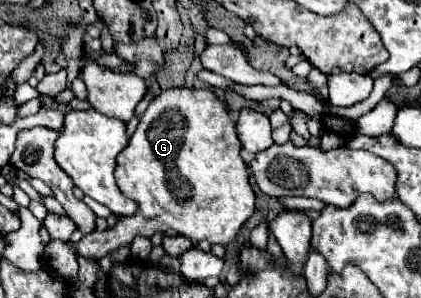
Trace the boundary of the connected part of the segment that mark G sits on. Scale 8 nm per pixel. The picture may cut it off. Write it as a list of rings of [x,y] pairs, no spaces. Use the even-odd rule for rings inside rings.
[[[172,88],[164,90],[150,102],[128,146],[116,160],[116,182],[128,198],[138,202],[138,212],[134,216],[118,218],[118,224],[114,228],[82,236],[80,242],[72,244],[76,256],[98,260],[114,252],[116,248],[130,244],[136,236],[152,236],[154,232],[166,230],[188,236],[192,242],[208,240],[210,244],[226,246],[228,242],[234,242],[238,238],[240,228],[254,214],[256,194],[250,184],[248,164],[240,156],[236,126],[230,120],[226,106],[208,88]]]

